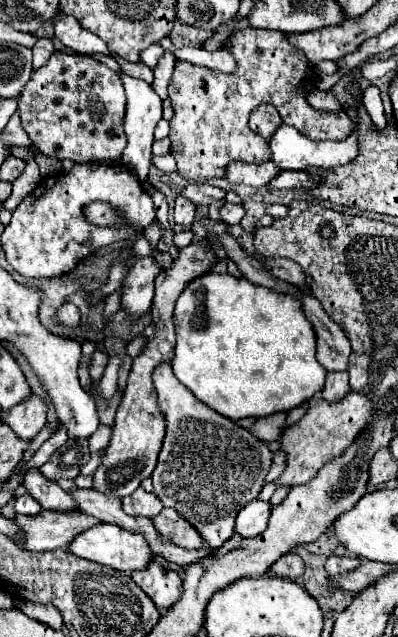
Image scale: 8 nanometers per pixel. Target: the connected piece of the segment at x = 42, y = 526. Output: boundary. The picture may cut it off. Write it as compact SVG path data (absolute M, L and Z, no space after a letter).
M42 510L38 516L16 516L20 526L28 526L28 550L46 552L56 548L68 548L72 540L84 530L98 526L100 520L80 510L52 512Z

